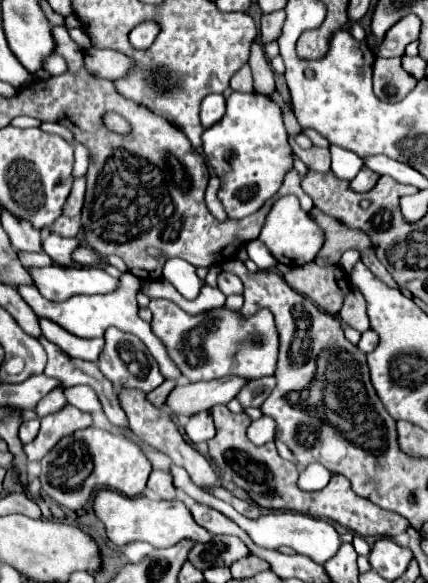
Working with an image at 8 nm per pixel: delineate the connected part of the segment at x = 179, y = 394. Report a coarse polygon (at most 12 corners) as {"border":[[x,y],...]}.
{"border":[[225,376],[181,384],[167,406],[197,414],[231,402],[249,380]]}

